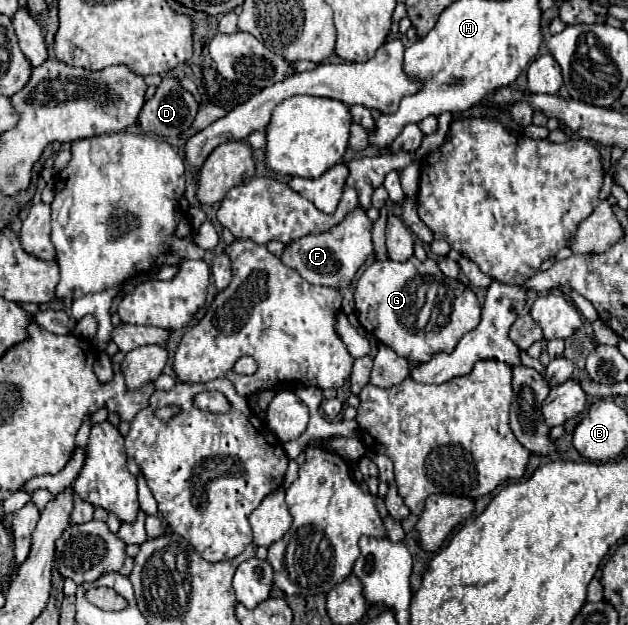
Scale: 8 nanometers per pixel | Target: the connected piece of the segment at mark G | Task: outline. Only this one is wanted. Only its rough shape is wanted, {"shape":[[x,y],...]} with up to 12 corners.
{"shape":[[433,259],[375,261],[359,323],[409,363],[451,353],[477,295]]}

